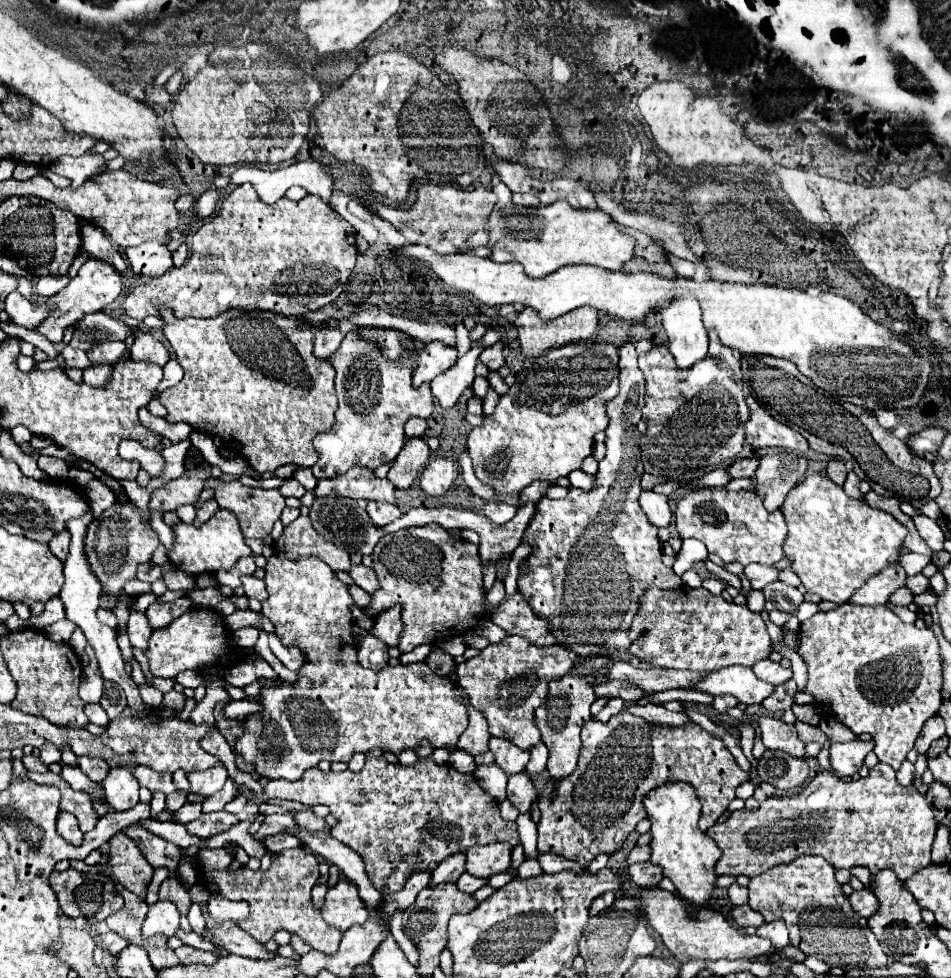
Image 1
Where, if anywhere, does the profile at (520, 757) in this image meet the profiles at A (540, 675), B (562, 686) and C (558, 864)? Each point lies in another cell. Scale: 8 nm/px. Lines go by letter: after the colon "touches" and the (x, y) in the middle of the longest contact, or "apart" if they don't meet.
A: touches (511, 742)
B: apart
C: apart

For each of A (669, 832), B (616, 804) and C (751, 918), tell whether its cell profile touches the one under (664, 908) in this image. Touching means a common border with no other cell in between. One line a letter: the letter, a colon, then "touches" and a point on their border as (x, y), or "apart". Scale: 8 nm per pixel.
A: touches (688, 907)
B: apart
C: touches (736, 925)

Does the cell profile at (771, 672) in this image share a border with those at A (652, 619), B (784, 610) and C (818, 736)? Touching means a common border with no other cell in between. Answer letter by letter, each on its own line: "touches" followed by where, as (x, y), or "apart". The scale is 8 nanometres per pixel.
A: touches (759, 660)
B: apart
C: apart

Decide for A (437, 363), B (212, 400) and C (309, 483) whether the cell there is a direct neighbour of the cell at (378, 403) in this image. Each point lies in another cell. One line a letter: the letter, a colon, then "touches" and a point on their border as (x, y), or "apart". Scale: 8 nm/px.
A: touches (416, 367)
B: touches (334, 413)
C: touches (313, 473)

